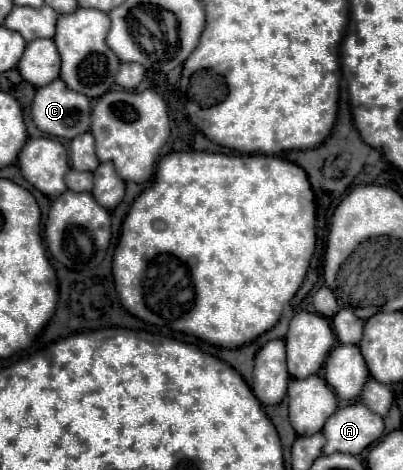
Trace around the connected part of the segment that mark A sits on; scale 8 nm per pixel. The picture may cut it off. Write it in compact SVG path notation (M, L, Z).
M355 402L329 416L323 434L327 438L323 454L359 454L383 434L383 418Z

